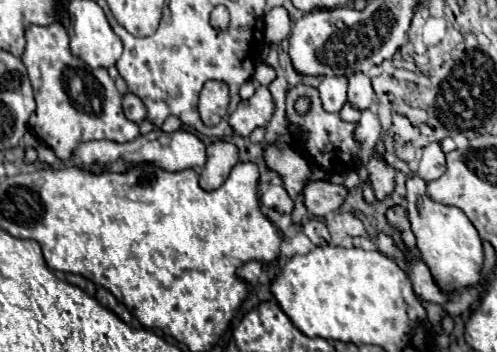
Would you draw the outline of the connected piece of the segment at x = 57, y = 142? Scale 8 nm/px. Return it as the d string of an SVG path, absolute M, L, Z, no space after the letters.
M60 23L50 27L32 25L26 29L26 49L22 61L34 87L36 111L30 117L30 131L44 141L58 159L68 159L82 141L116 141L136 139L140 129L122 113L122 95L106 69L92 69L82 59L70 55L68 33Z

